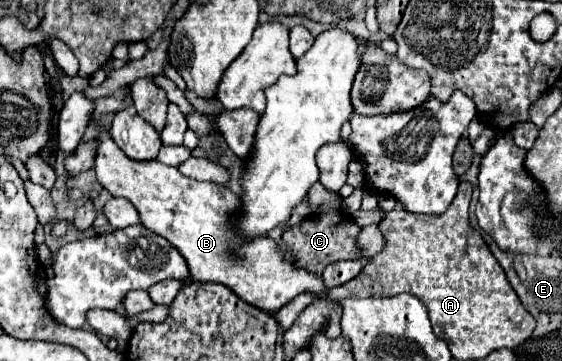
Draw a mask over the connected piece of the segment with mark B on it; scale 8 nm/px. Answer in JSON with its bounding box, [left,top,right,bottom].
[95,126,328,312]

